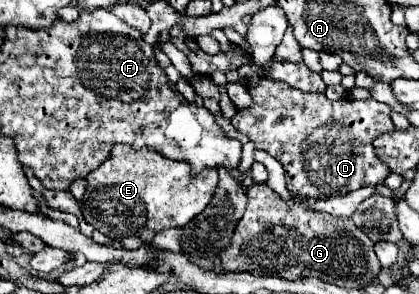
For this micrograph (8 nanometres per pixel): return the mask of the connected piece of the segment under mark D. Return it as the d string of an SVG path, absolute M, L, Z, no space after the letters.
M266 75L258 81L256 87L248 89L252 95L252 107L238 111L232 117L234 129L246 133L250 141L256 145L256 149L262 149L276 157L284 169L286 169L286 187L290 193L298 193L306 199L330 199L336 195L346 195L350 191L356 191L366 185L384 183L384 179L390 175L386 163L374 155L374 139L376 135L386 135L394 131L392 123L392 109L386 103L380 103L376 99L338 99L332 101L323 93L304 93L298 89L288 87L286 83L266 79Z

